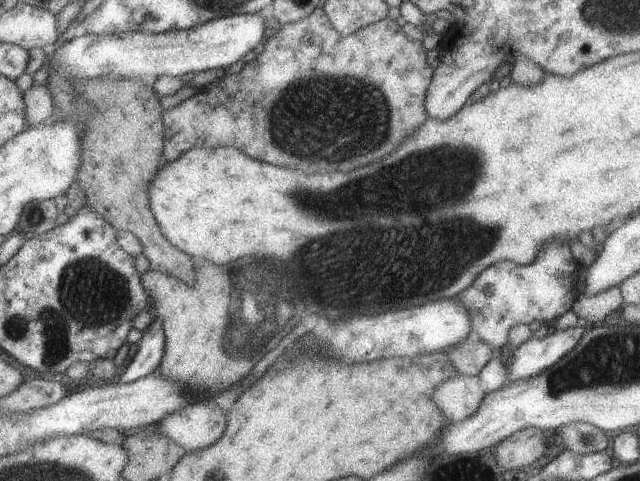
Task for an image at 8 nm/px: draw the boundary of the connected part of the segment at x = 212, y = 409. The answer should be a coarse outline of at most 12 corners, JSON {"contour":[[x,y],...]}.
{"contour":[[213,399],[164,418],[155,428],[187,452],[212,446],[228,428]]}

